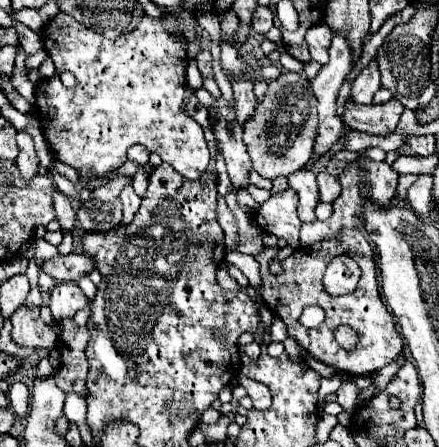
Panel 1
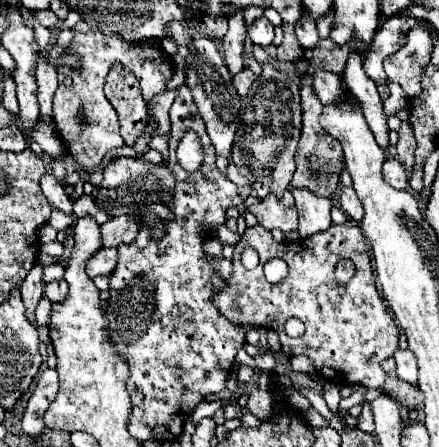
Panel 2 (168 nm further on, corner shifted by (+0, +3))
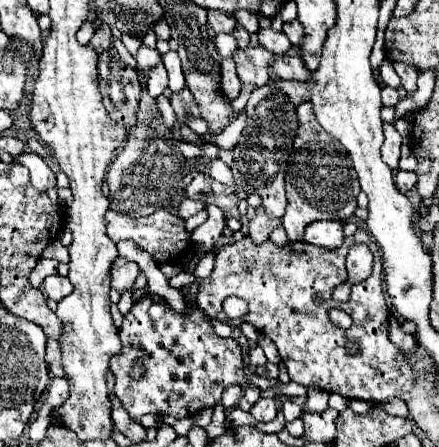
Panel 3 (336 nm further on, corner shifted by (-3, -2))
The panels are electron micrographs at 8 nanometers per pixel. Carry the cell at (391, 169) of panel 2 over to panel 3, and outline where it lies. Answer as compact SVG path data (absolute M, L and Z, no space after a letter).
M397 170L395 172L395 184L401 192L409 192L417 182L417 176L415 172L409 172L409 170Z

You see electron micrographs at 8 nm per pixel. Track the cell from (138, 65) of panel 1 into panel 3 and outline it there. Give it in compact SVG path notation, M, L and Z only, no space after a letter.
M99 26L87 46L93 46L93 50L97 50L97 54L103 54L103 52L111 50L111 48L113 48L113 34L111 34L111 28L109 28L109 26L105 26L105 28Z

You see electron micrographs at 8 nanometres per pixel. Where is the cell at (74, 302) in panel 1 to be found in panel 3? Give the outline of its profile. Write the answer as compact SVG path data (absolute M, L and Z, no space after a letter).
M49 276L43 282L45 296L51 300L57 300L57 302L63 300L71 290L73 290L73 286L71 286L69 278L63 278L63 276Z

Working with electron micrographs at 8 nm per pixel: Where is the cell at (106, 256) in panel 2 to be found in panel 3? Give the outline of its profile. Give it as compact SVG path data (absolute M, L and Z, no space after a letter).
M117 258L117 262L113 264L113 280L111 280L111 288L123 292L123 290L131 290L135 284L135 278L139 276L139 266L131 260L125 258Z

